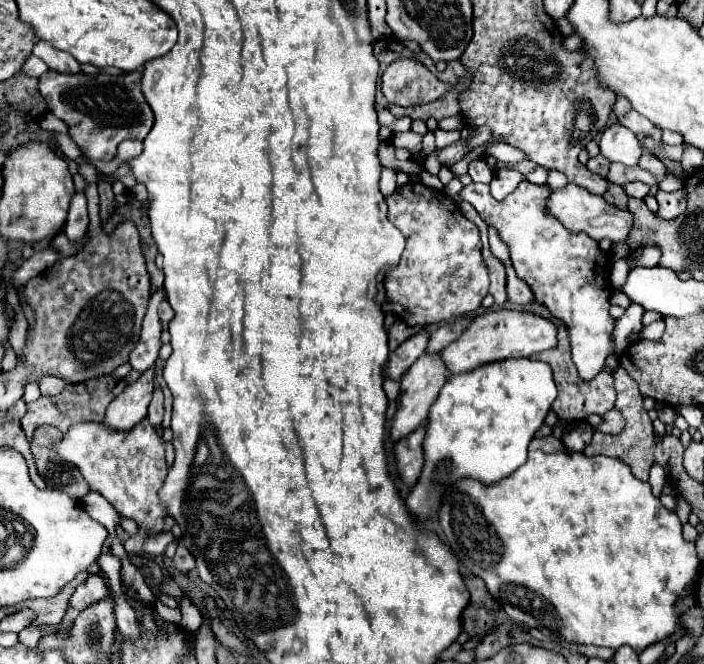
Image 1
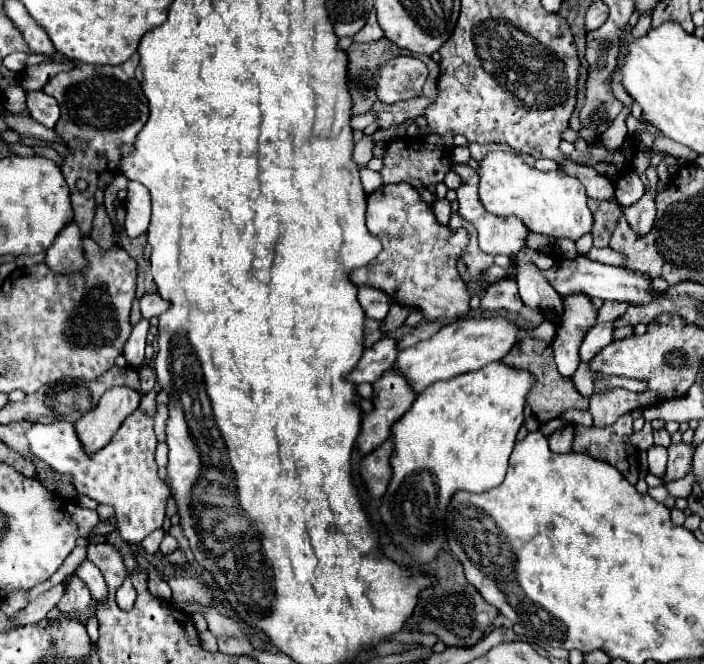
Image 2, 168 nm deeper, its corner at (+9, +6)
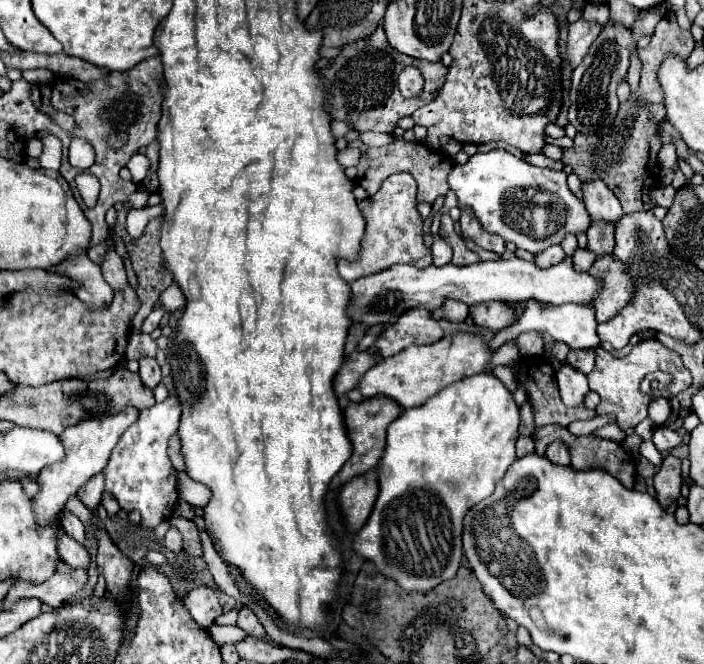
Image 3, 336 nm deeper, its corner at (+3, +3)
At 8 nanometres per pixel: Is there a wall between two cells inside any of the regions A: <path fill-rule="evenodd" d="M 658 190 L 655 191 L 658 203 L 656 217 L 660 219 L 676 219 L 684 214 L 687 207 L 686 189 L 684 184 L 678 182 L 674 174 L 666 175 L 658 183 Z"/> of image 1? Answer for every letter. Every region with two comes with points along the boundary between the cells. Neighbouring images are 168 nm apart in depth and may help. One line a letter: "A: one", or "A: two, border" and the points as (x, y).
A: two, border (683, 188), (681, 187), (669, 192), (658, 189)

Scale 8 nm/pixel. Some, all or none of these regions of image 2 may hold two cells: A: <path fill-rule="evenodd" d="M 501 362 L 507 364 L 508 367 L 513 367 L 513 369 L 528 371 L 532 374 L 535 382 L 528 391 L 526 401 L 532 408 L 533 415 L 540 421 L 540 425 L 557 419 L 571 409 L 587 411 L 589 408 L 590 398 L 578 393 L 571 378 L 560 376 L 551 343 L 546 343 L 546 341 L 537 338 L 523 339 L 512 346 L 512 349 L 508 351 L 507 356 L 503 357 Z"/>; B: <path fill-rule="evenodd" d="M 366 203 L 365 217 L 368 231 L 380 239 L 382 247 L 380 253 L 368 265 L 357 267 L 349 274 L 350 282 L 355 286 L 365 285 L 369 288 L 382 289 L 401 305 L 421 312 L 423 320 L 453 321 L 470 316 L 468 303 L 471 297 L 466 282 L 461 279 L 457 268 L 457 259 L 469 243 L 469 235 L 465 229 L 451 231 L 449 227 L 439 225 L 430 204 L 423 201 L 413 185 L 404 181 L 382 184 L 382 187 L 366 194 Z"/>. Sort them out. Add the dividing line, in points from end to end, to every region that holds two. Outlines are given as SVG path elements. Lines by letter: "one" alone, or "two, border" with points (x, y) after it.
A: one
B: one

